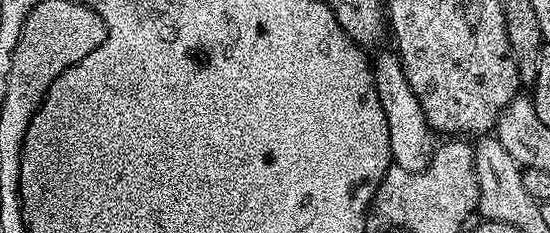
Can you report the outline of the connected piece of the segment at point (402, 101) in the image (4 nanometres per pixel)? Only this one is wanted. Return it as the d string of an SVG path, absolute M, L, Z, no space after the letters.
M398 53L383 54L373 62L375 91L379 94L381 108L389 128L389 144L394 165L411 173L419 173L426 164L427 154L433 150L432 133L423 115L421 103L406 79Z

